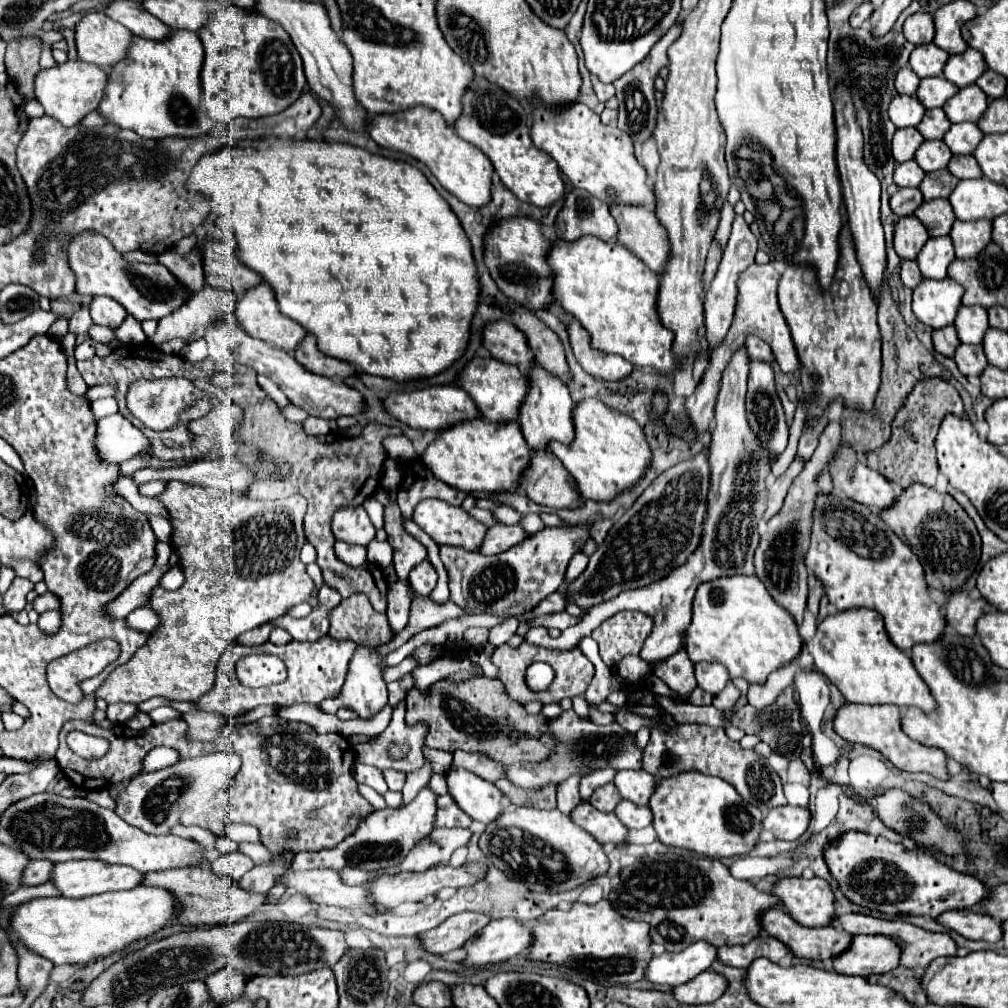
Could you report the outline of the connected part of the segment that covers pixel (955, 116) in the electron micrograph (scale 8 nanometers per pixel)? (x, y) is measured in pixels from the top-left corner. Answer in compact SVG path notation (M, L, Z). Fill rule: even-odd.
M976 84L962 88L956 96L948 100L944 112L948 120L954 122L978 122L988 108L988 96Z

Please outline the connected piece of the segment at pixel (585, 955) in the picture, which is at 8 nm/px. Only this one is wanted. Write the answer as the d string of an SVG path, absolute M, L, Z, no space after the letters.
M600 900L596 904L582 904L574 902L570 910L548 910L542 920L538 920L532 926L532 944L528 948L526 958L528 960L540 960L540 962L552 962L552 964L564 964L570 966L578 972L586 972L586 976L594 982L612 986L612 984L628 984L644 978L644 968L648 966L652 952L650 952L650 936L648 936L650 926L646 922L634 922L622 918L614 908L610 906L608 900Z

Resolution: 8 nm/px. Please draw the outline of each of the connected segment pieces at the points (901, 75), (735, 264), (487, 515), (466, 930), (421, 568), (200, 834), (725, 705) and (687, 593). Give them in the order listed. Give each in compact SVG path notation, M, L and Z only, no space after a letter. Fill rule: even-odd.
M910 66L902 68L896 76L896 90L898 94L906 94L906 96L916 96L916 90L918 90L918 84L920 84L920 78L912 72Z
M736 216L734 218L734 224L732 224L732 234L730 234L730 240L728 240L728 246L724 250L724 256L722 256L722 262L718 266L718 272L706 292L706 298L704 298L704 316L706 316L706 338L708 338L708 352L712 354L724 340L726 332L730 330L730 324L734 320L734 312L736 312L736 302L738 302L738 276L750 266L754 264L754 256L756 256L756 250L758 250L758 240L756 236L752 234L752 230L748 228L746 220L742 216Z
M472 508L472 510L470 510L470 516L474 516L476 520L480 520L480 522L482 522L482 524L486 524L486 526L494 526L494 524L498 524L498 520L492 516L492 512L490 512L490 510Z
M462 912L446 918L440 926L422 932L420 946L430 954L446 954L460 948L468 938L472 938L480 928L490 922L488 916L476 912Z
M424 560L418 566L414 566L412 572L410 572L410 586L420 596L428 596L434 590L436 580L438 580L436 570L434 570L434 566L428 560Z
M174 826L172 834L186 838L186 840L194 840L194 842L202 844L202 848L206 848L206 850L216 848L216 834L206 828L200 828L200 826Z
M730 680L730 684L718 694L718 696L714 696L714 706L718 708L718 710L728 710L728 708L732 708L736 702L738 702L738 698L740 698L740 690L734 686L734 682Z
M742 346L730 358L726 372L722 372L720 392L716 402L716 428L712 432L712 442L708 450L710 454L708 460L712 468L712 484L708 492L708 516L704 522L702 542L694 552L694 556L690 556L690 560L682 568L676 568L674 572L670 572L670 576L662 578L660 582L654 582L646 588L622 592L608 602L592 606L586 612L584 620L566 628L560 638L556 640L550 638L546 628L532 628L524 636L526 642L544 648L570 650L576 648L582 638L590 636L592 630L600 626L604 620L627 608L636 608L640 612L646 612L654 620L654 628L646 638L646 644L642 646L640 658L650 666L656 666L682 648L682 632L690 624L692 598L700 582L714 580L718 576L754 574L752 556L760 538L756 524L764 512L764 490L766 490L766 478L770 474L770 458L766 450L760 448L746 420L744 396L746 396L748 366L750 366L750 356L746 352L746 346Z

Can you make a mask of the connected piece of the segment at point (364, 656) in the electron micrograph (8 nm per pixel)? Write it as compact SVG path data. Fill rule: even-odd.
M358 646L350 661L346 682L344 682L344 686L342 686L342 692L338 692L336 698L326 698L326 700L322 700L318 706L320 706L324 712L336 712L336 710L342 708L342 706L350 706L350 708L354 708L354 710L358 712L358 716L360 716L362 720L376 716L376 714L388 704L386 682L382 680L382 666L380 666L380 662L382 662L382 658L380 658L378 654L374 654L374 648Z

